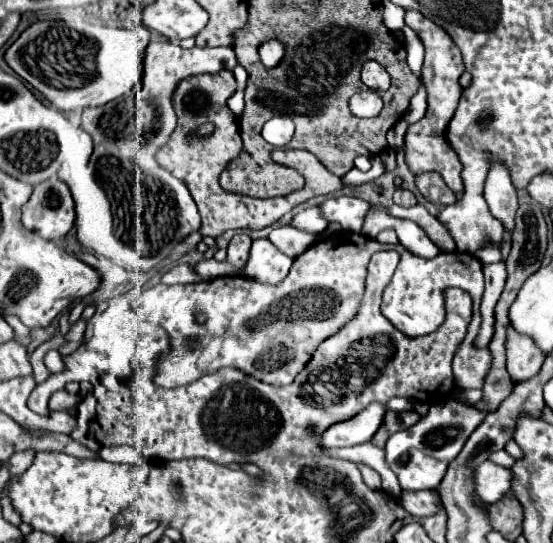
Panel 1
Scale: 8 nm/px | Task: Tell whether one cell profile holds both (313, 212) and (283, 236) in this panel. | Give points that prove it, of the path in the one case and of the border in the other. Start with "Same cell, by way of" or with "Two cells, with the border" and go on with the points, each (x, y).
Two cells, with the border (289, 224), (292, 227), (299, 229), (300, 231), (318, 235)

